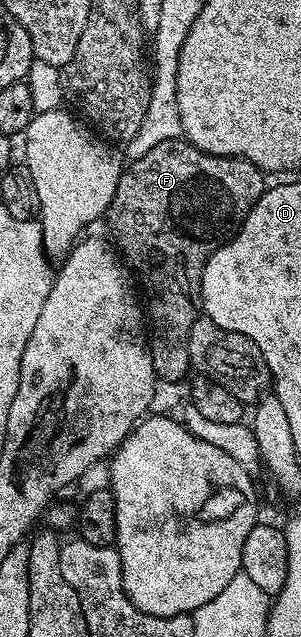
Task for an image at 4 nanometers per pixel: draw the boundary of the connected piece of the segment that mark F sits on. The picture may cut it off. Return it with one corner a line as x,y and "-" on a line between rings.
183,137
154,145
150,153
131,160
121,170
116,192
106,212
106,220
112,230
111,238
122,252
127,266
134,272
146,304
146,319
150,324
148,349
152,352
157,380
178,383
190,371
192,362
188,342
194,321
202,315
200,286
206,261
236,234
252,206
264,196
264,179
265,172
250,161
233,155
208,155

